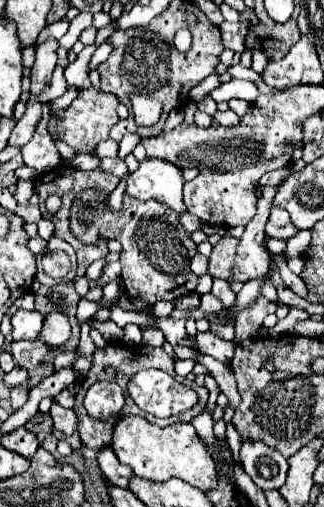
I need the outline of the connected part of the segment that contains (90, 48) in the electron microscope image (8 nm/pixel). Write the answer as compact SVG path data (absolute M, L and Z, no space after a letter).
M91 44L86 46L78 55L73 63L69 63L64 69L64 76L67 82L79 82L79 89L87 88L91 85L89 80L88 64L97 45Z

